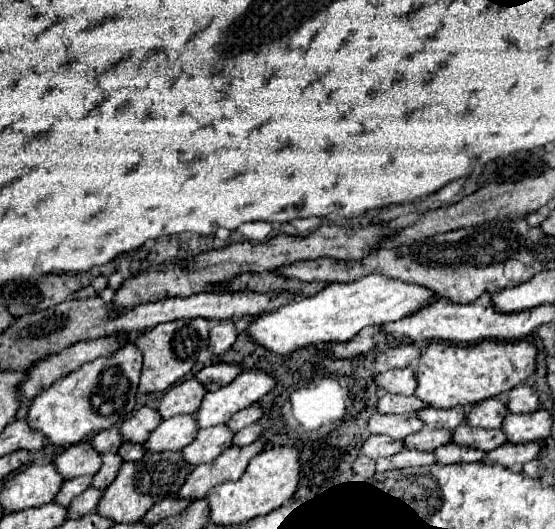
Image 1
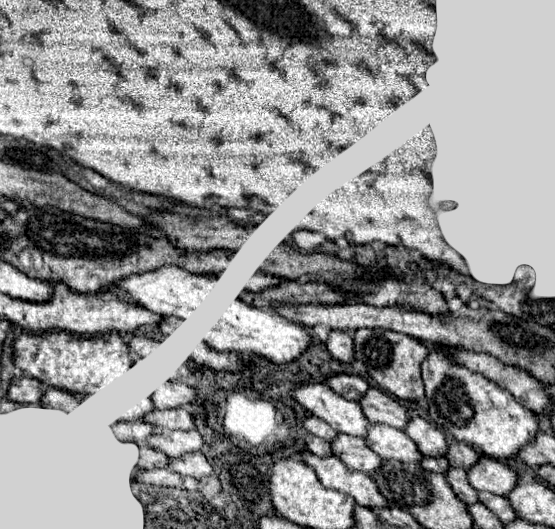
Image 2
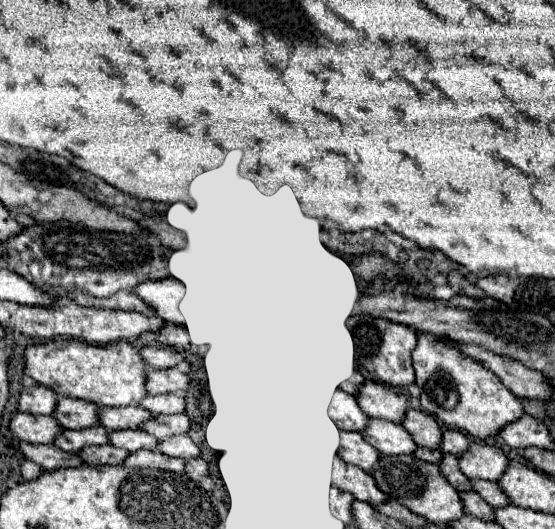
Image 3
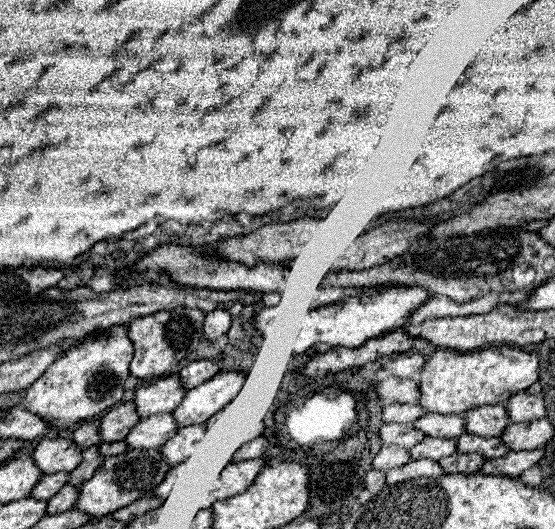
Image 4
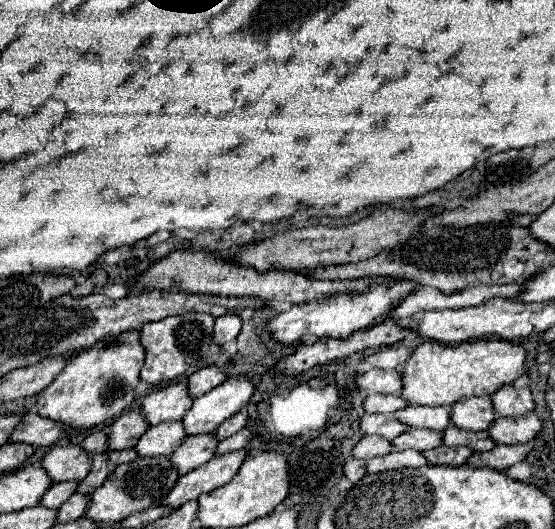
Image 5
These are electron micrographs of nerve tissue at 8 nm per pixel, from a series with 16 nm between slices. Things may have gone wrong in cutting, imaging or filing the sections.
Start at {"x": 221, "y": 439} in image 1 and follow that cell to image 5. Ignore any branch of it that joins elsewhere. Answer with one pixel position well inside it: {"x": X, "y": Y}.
{"x": 199, "y": 449}

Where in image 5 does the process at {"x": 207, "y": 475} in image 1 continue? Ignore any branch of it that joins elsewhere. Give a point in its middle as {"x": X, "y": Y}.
{"x": 220, "y": 471}

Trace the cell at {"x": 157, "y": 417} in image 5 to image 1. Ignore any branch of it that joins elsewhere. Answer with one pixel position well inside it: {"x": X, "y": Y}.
{"x": 183, "y": 399}

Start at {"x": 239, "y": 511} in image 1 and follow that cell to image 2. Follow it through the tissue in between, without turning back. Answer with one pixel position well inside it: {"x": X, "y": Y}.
{"x": 297, "y": 494}

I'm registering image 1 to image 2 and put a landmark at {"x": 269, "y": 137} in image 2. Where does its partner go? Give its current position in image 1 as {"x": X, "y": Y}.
{"x": 278, "y": 144}

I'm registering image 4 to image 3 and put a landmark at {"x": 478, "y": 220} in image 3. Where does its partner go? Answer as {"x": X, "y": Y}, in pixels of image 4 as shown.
{"x": 60, "y": 210}

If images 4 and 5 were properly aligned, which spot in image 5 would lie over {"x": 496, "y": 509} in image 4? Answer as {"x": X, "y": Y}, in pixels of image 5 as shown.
{"x": 486, "y": 503}

